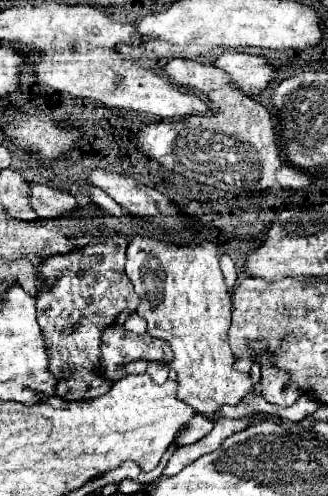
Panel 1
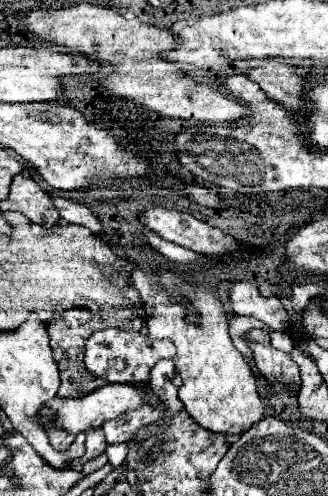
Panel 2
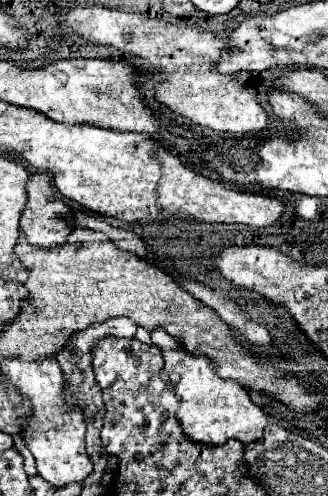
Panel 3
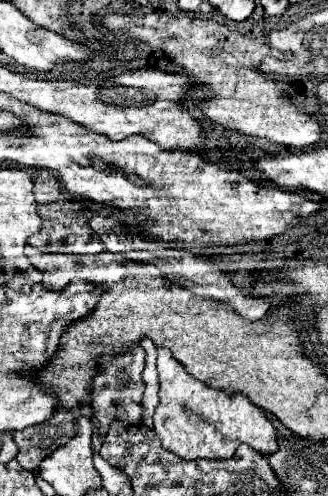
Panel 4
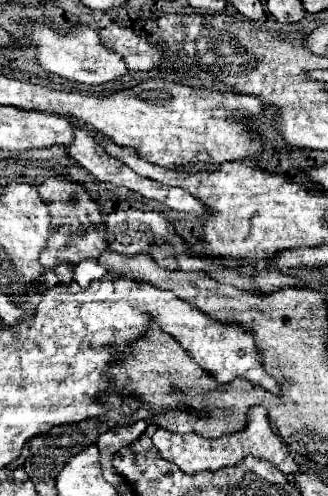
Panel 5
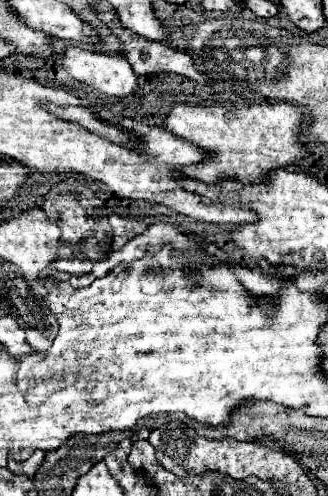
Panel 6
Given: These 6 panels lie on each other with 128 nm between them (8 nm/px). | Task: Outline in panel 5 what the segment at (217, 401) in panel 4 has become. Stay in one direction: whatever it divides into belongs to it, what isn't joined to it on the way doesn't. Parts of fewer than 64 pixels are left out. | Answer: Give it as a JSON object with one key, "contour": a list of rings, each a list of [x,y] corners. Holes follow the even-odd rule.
{"contour":[[[254,408],[252,410],[250,428],[240,430],[240,432],[236,432],[232,436],[222,436],[220,440],[208,440],[208,438],[194,436],[194,434],[174,434],[174,432],[168,432],[164,428],[158,428],[154,432],[154,436],[152,436],[152,442],[158,448],[160,456],[164,456],[164,460],[174,462],[186,474],[194,474],[194,472],[200,472],[200,470],[220,470],[220,468],[226,468],[226,466],[236,466],[248,454],[274,464],[286,476],[300,472],[298,464],[288,454],[286,444],[282,444],[282,440],[272,432],[270,420],[268,420],[264,408]]]}

